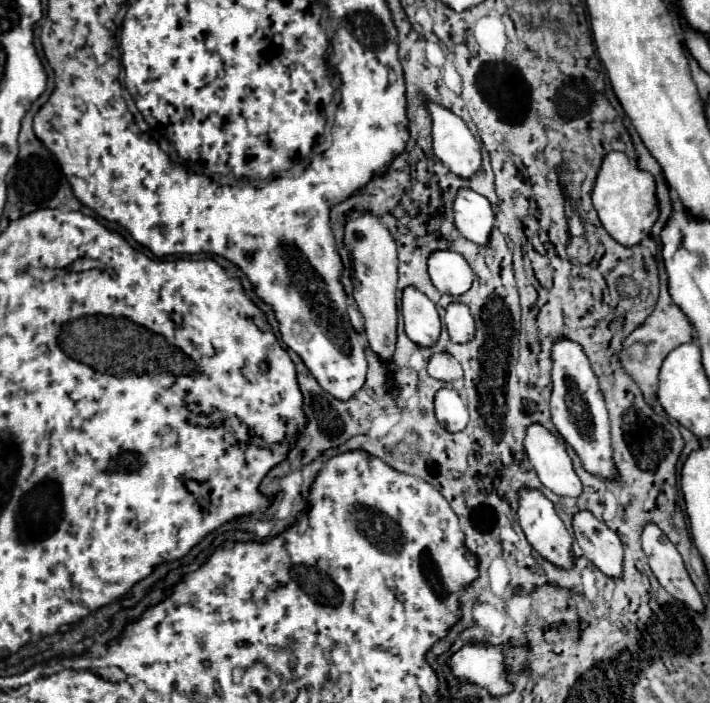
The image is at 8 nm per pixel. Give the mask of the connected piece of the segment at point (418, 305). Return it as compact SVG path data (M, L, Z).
M406 286L402 292L402 316L406 334L412 342L418 346L432 346L438 340L440 316L436 306L414 286Z

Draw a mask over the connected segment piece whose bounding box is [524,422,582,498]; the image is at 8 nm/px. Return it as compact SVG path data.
M534 422L526 428L524 450L546 488L564 498L576 498L582 492L580 478L572 468L564 444L542 424Z

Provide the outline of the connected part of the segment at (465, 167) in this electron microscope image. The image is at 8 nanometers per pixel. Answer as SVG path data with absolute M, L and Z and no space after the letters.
M426 102L426 108L432 118L434 154L454 174L462 178L474 176L480 168L480 144L466 122L436 102Z

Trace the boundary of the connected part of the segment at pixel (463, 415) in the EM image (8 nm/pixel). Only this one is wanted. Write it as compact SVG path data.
M440 388L434 394L434 410L438 424L450 432L460 432L468 424L466 404L452 388Z

